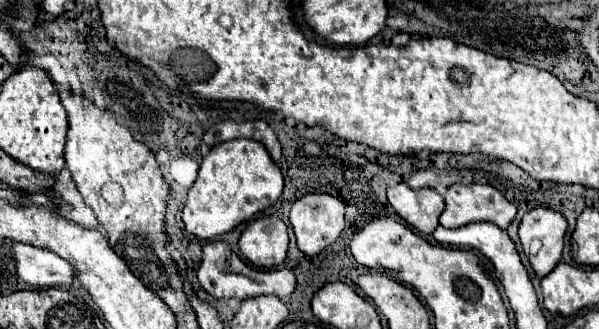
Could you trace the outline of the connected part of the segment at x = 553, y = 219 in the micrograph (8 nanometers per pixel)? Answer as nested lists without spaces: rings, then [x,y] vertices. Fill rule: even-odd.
[[[535,208],[523,216],[519,240],[539,278],[547,276],[559,264],[565,232],[567,222],[563,214],[551,208]]]

